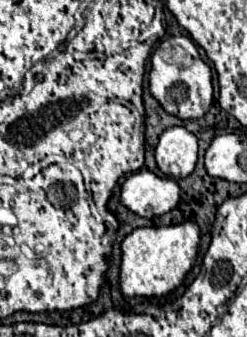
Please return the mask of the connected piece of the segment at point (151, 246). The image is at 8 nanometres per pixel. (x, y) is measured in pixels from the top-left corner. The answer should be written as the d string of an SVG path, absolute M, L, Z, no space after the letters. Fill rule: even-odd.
M193 222L161 228L135 228L121 242L119 290L123 296L165 296L193 268L199 252L199 228Z

